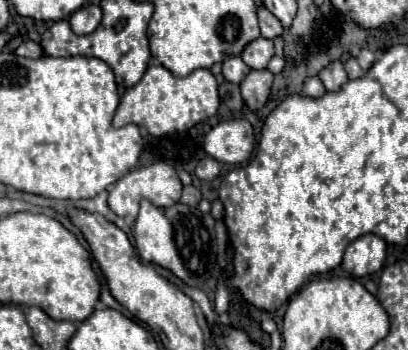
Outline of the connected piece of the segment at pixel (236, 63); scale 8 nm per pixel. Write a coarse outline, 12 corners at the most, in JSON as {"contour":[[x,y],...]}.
{"contour":[[241,56],[223,60],[223,76],[239,84],[249,68]]}

